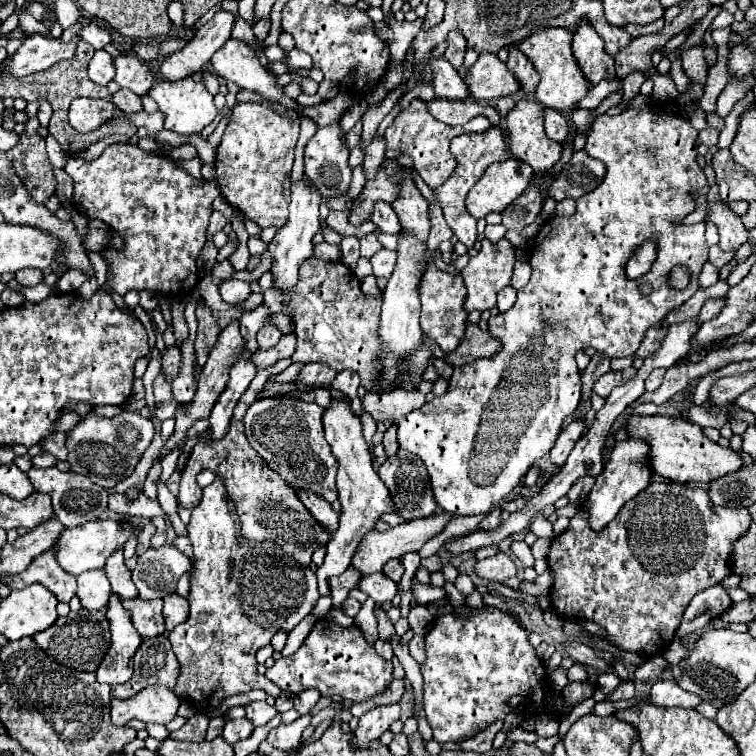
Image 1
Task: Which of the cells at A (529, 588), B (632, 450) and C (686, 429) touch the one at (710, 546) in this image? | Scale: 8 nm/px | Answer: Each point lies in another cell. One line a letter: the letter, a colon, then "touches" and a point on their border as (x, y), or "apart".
A: touches (553, 579)
B: touches (616, 514)
C: touches (682, 482)

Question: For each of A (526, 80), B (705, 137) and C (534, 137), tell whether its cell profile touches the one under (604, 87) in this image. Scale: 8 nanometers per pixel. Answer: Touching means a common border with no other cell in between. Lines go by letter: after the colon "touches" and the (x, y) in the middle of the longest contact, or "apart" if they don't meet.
A: apart
B: apart
C: apart

